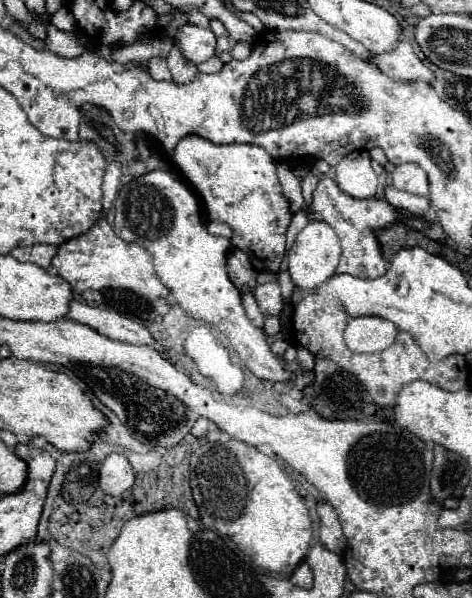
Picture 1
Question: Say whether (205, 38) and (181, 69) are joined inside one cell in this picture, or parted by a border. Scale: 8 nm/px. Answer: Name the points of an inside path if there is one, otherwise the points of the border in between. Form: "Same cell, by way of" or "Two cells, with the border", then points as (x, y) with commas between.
Two cells, with the border (175, 46), (178, 46), (180, 53), (182, 53), (182, 55), (188, 61), (192, 61), (192, 63), (197, 64)

